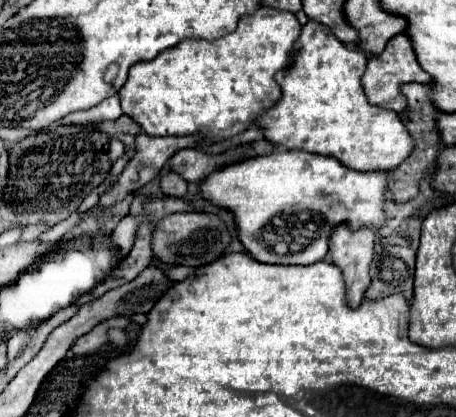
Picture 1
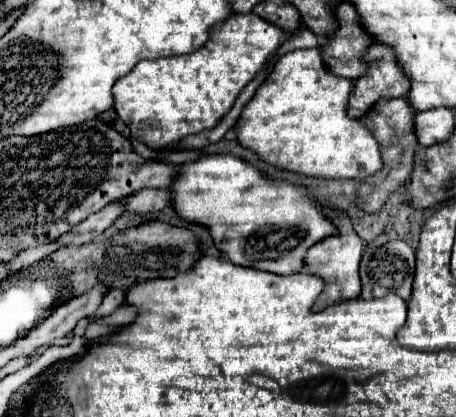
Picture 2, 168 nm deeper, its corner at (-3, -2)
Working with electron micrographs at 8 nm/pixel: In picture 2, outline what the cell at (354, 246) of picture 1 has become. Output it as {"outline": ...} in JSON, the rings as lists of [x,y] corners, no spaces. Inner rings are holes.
{"outline":[[[328,210],[328,216],[336,224],[340,234],[330,236],[330,238],[322,240],[320,244],[314,244],[308,250],[308,256],[306,256],[306,264],[308,264],[310,272],[326,280],[326,288],[320,296],[322,298],[322,308],[334,306],[334,304],[340,304],[340,302],[346,302],[346,300],[354,300],[354,298],[360,296],[360,288],[362,288],[358,268],[360,268],[360,258],[362,258],[362,252],[364,252],[364,240],[356,234],[348,216],[334,214],[334,210]]]}

